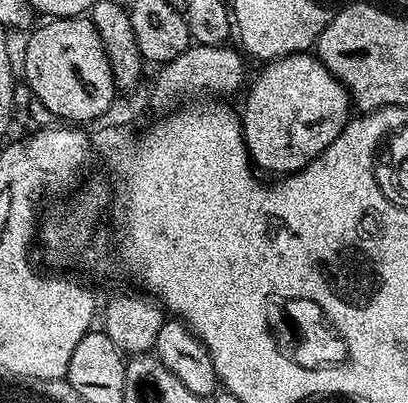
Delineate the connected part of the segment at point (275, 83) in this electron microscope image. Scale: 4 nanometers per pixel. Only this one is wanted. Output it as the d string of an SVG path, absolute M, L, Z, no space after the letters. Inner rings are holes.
M309 52L281 57L259 69L262 70L258 78L255 81L253 78L245 90L246 106L240 109L246 149L251 162L263 174L298 173L338 138L350 120L350 93L330 74L328 67Z

